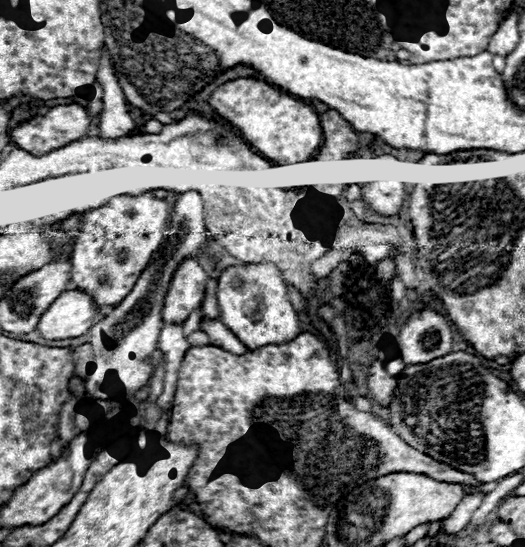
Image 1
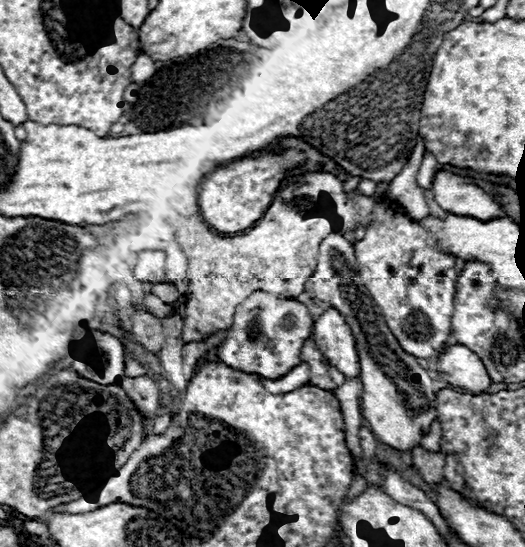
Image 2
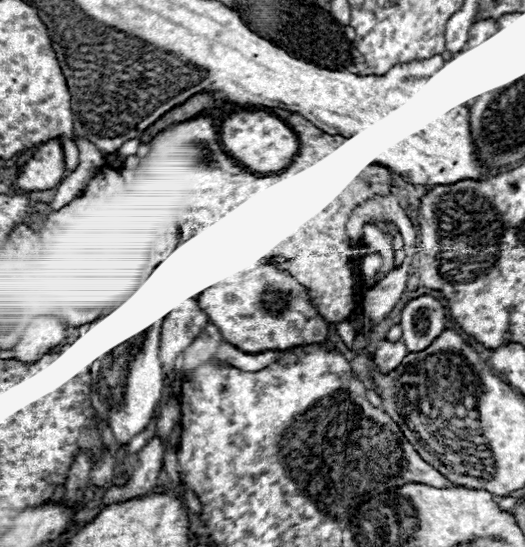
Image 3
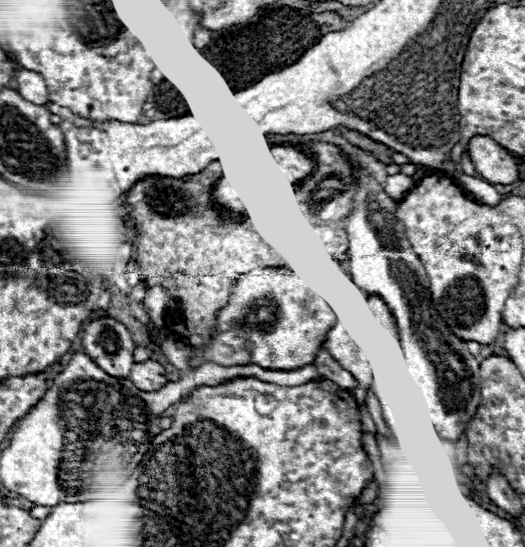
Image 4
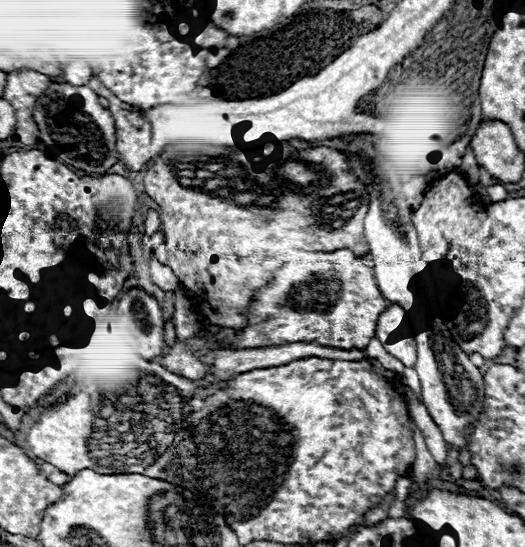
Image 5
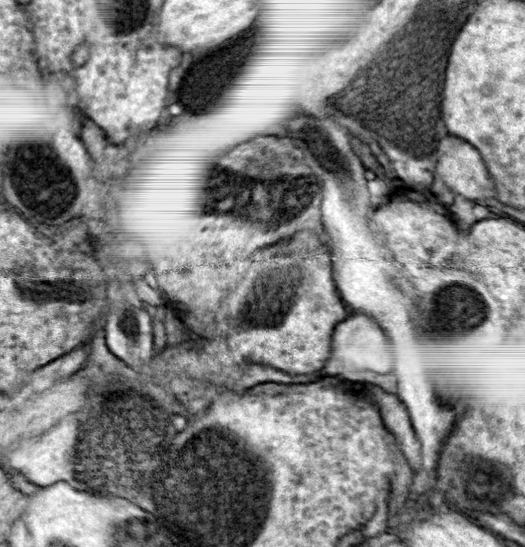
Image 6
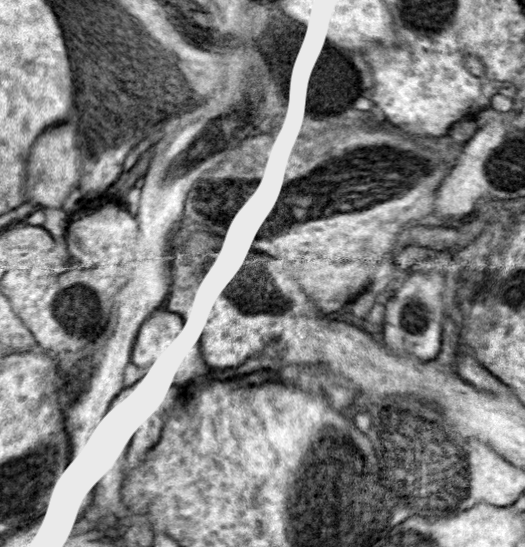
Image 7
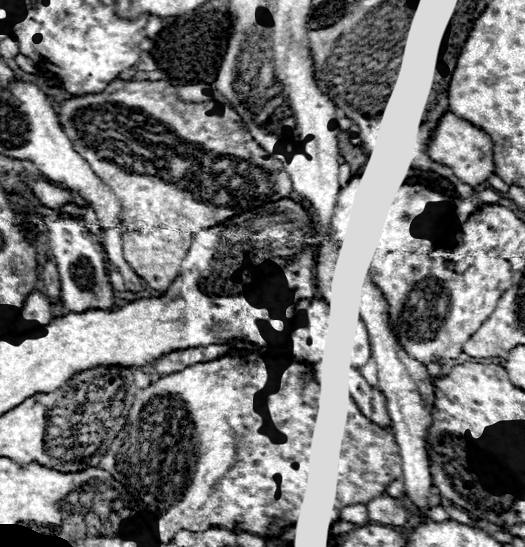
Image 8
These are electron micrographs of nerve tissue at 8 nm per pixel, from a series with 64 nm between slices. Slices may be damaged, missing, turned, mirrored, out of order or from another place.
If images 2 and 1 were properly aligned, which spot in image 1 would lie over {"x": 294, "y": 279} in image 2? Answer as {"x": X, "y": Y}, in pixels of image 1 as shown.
{"x": 231, "y": 235}

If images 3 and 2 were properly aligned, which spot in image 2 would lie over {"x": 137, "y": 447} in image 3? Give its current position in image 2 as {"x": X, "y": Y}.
{"x": 394, "y": 459}

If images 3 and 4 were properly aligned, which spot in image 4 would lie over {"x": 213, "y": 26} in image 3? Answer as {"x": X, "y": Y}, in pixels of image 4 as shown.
{"x": 333, "y": 57}

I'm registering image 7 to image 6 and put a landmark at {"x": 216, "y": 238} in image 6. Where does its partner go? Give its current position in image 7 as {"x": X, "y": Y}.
{"x": 306, "y": 239}

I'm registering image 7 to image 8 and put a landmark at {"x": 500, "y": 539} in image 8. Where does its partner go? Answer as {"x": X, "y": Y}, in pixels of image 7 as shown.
{"x": 0, "y": 546}

